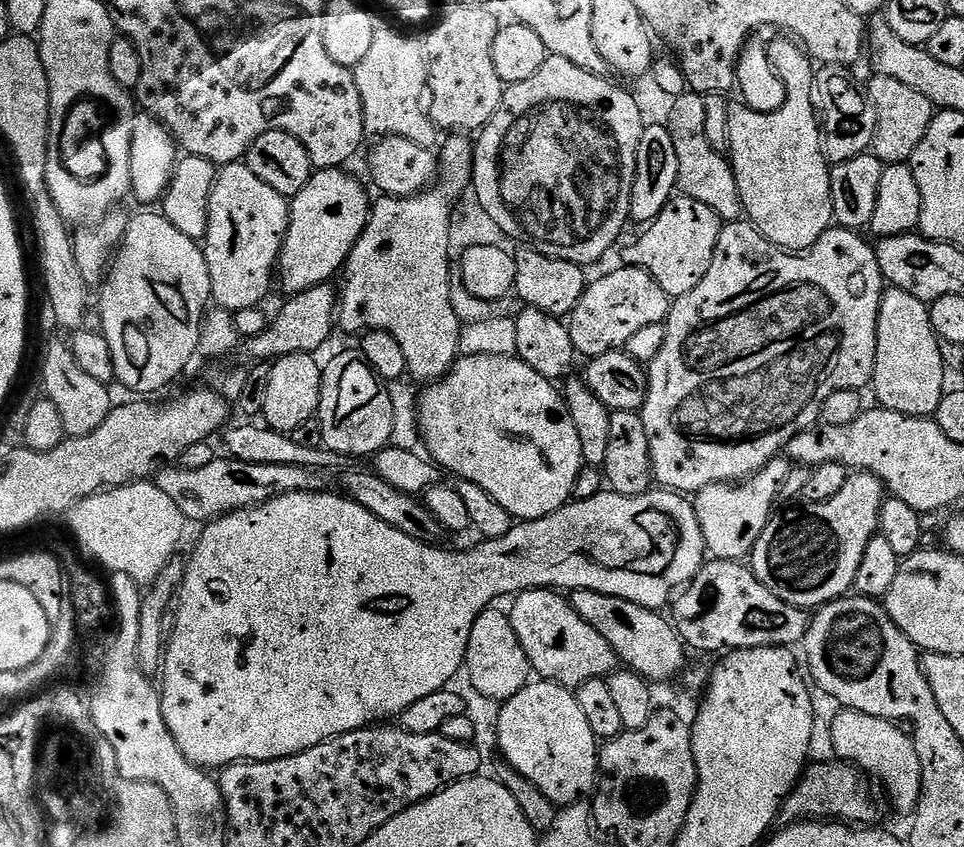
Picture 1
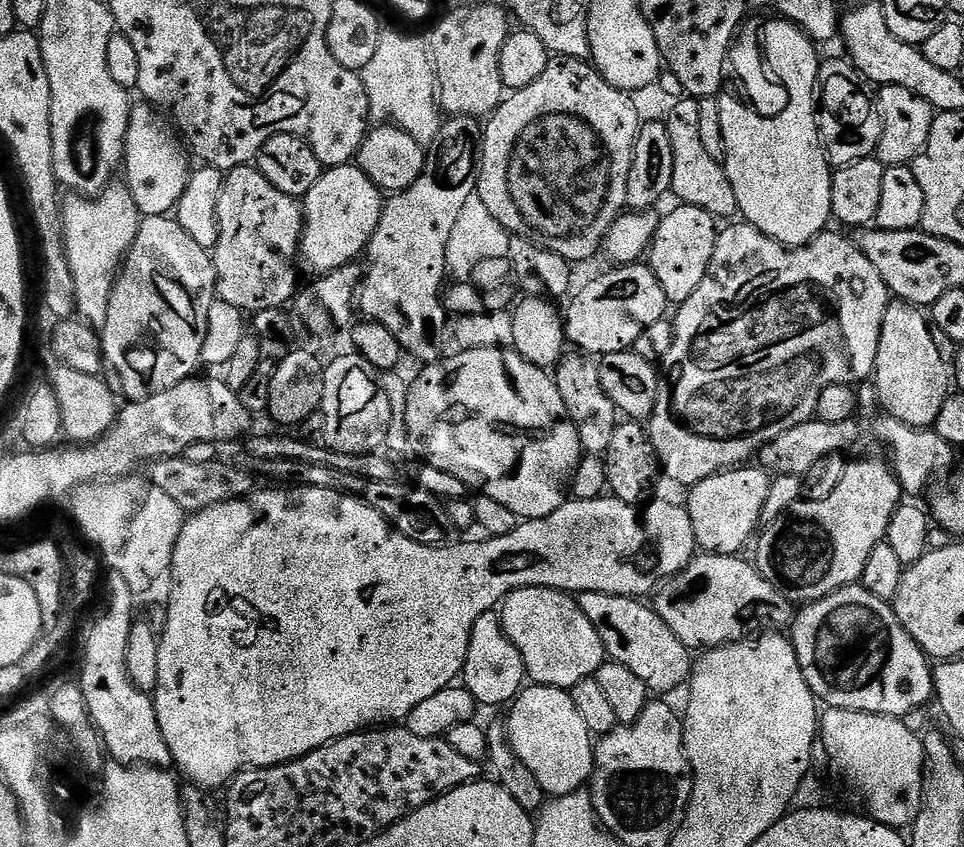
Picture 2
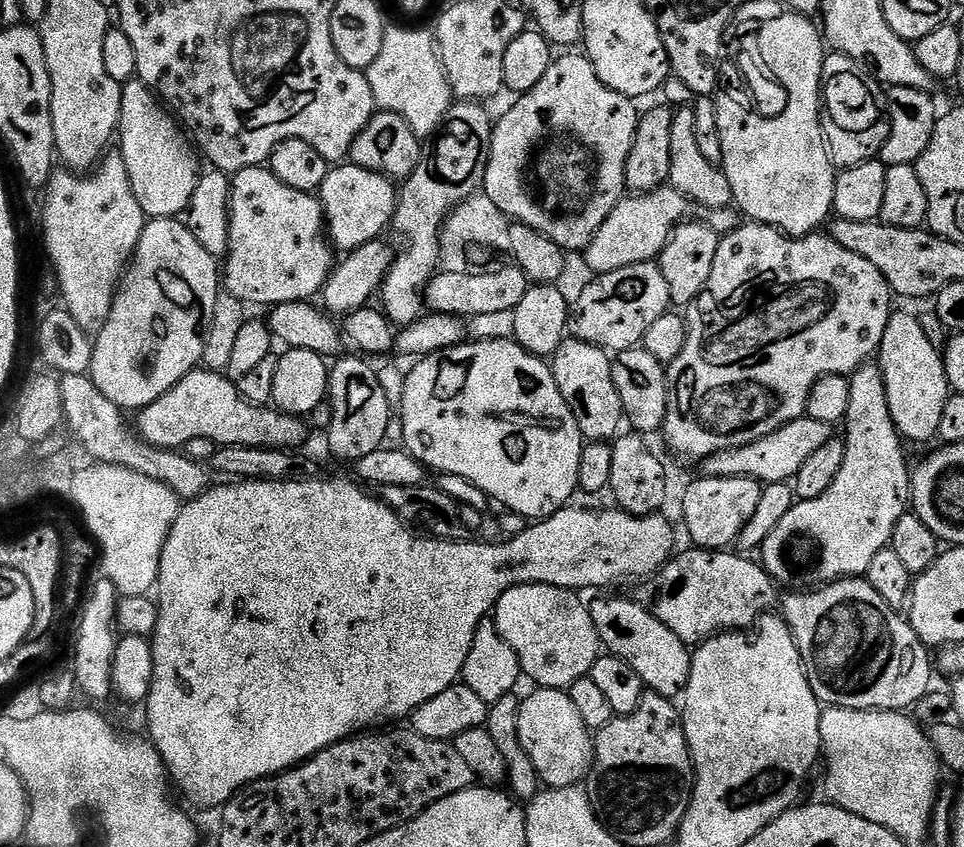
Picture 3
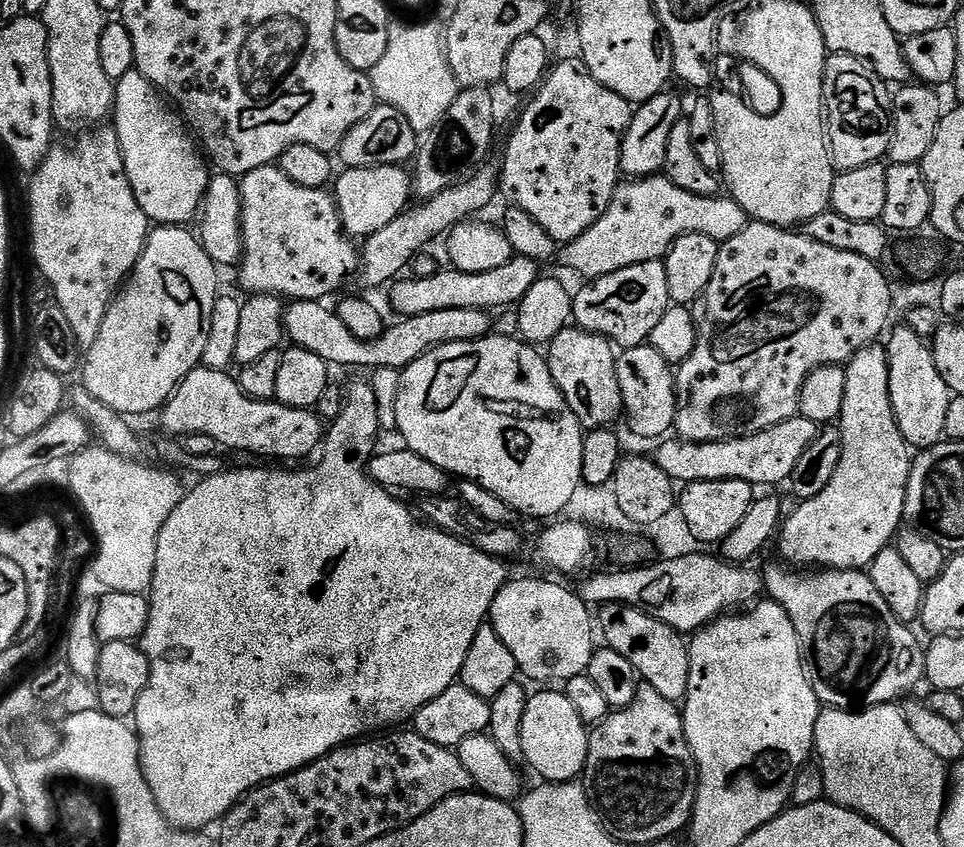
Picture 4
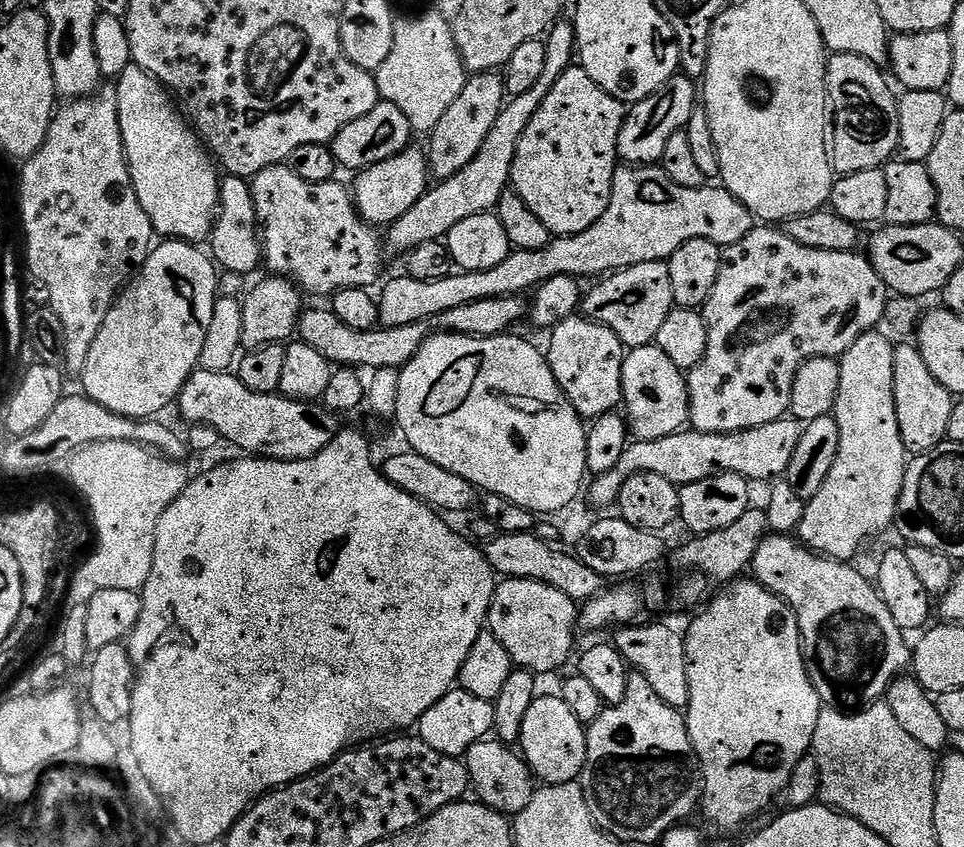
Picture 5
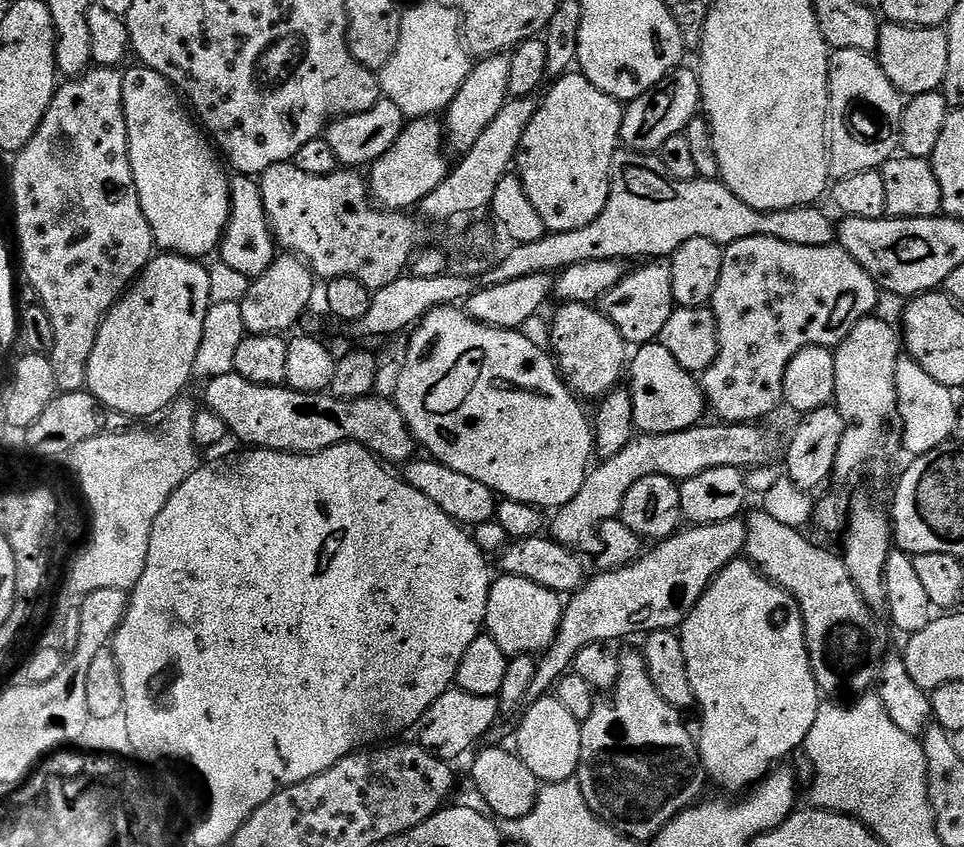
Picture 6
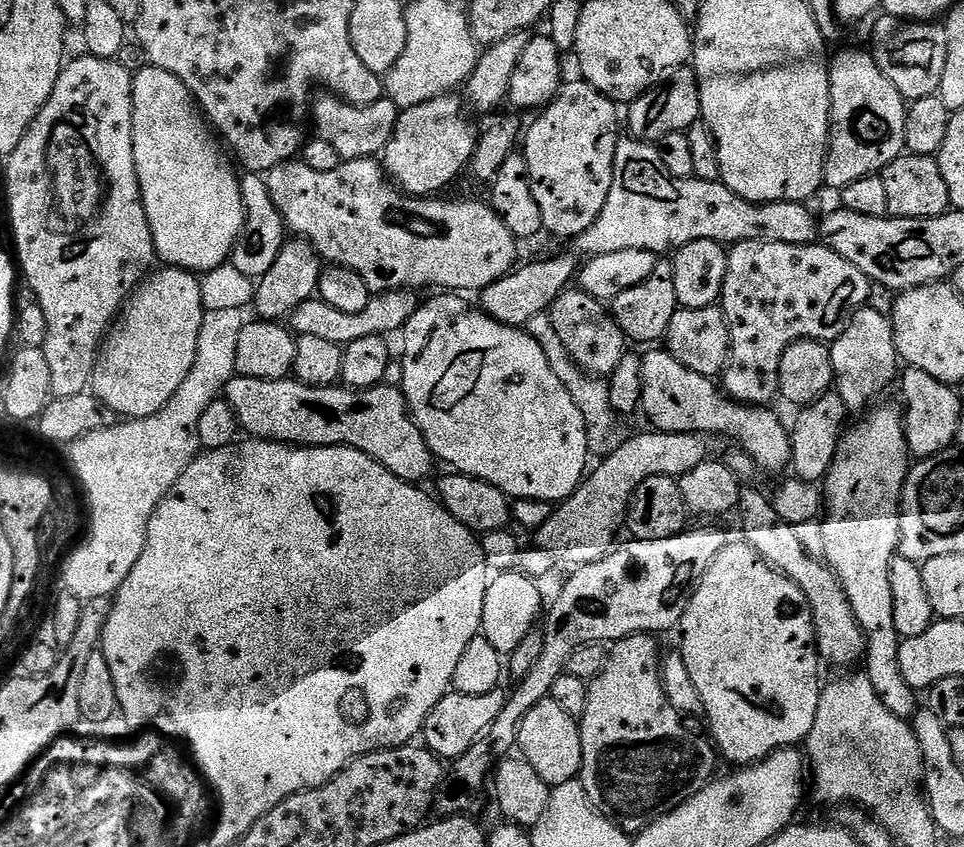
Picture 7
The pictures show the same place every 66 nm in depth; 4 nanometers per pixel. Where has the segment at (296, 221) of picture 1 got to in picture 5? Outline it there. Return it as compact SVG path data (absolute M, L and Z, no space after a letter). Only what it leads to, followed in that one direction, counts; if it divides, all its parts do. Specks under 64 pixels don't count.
M409 146L404 151L394 154L394 158L386 158L386 162L378 162L357 175L360 177L356 180L356 188L354 187L356 208L360 211L361 218L367 220L369 224L373 226L393 224L428 191L430 187L428 158L423 147L416 147Z

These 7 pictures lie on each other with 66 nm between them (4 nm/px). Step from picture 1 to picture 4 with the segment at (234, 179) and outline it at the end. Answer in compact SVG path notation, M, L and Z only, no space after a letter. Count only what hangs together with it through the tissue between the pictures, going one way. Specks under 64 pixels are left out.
M267 164L239 177L242 194L244 255L238 271L245 293L279 296L285 301L327 301L348 276L355 277L361 249L344 230L336 197L328 188L298 186L276 164Z

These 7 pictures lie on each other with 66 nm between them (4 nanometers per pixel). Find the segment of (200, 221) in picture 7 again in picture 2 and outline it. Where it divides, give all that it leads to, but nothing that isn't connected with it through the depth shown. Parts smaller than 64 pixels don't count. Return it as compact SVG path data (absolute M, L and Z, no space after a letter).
M136 102L128 122L124 139L123 171L128 171L126 183L141 217L167 216L182 198L182 190L190 175L189 153L181 137L170 127L169 121L147 102Z

